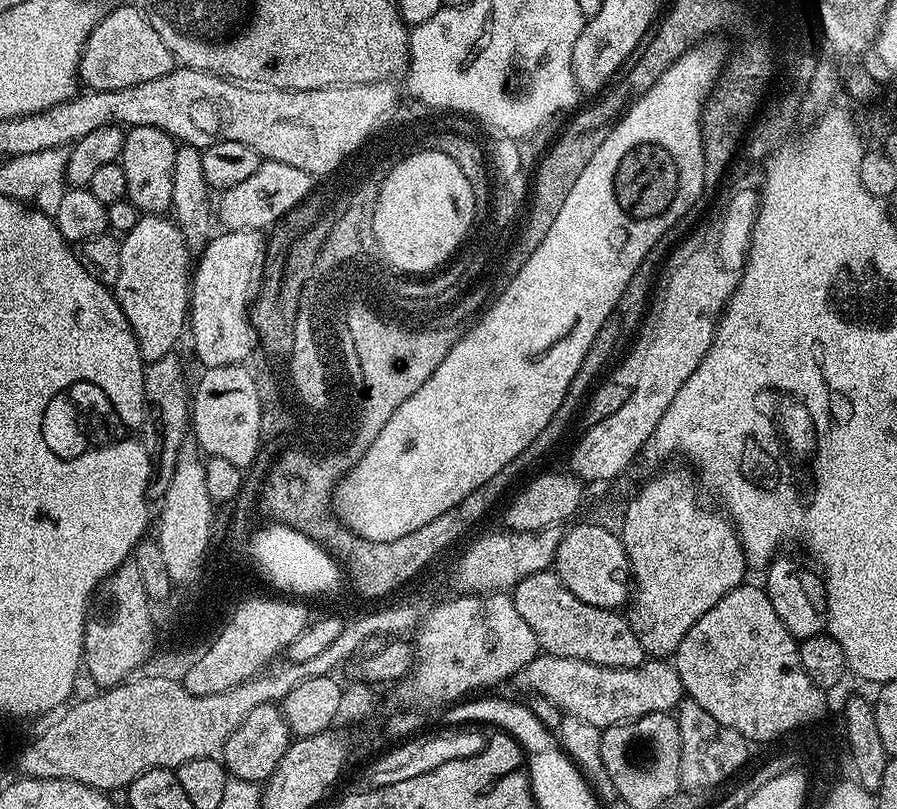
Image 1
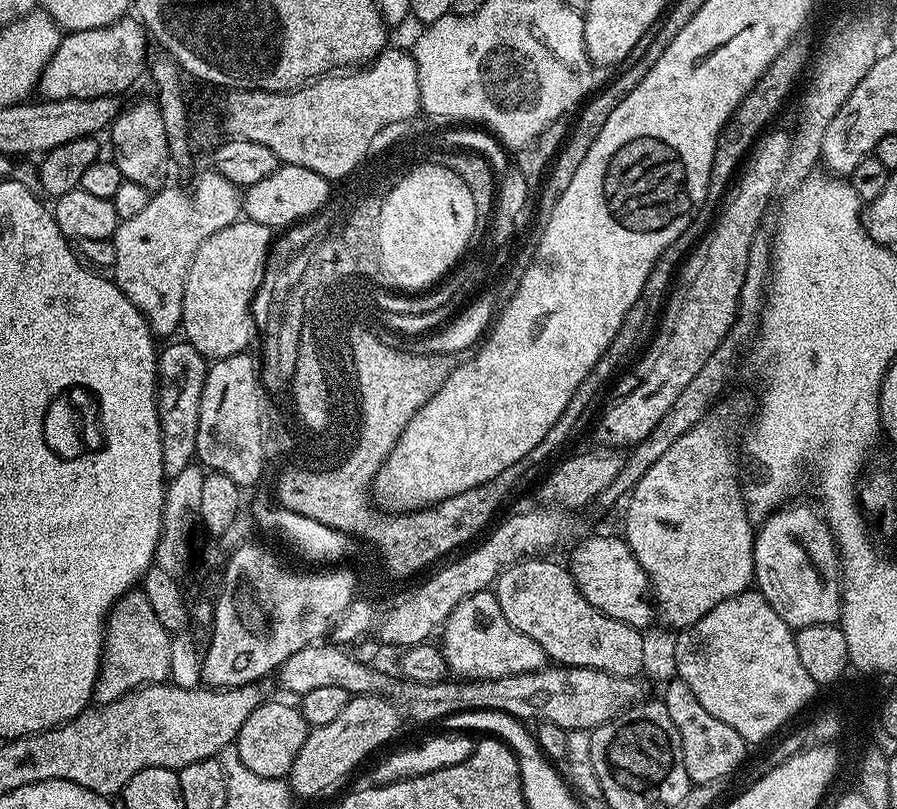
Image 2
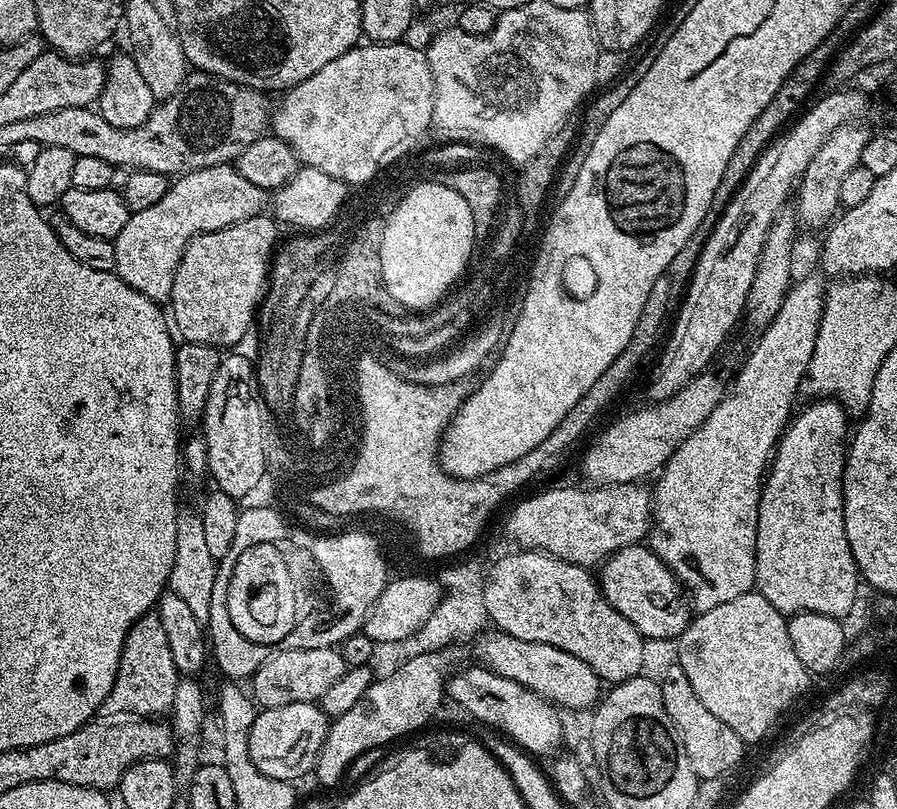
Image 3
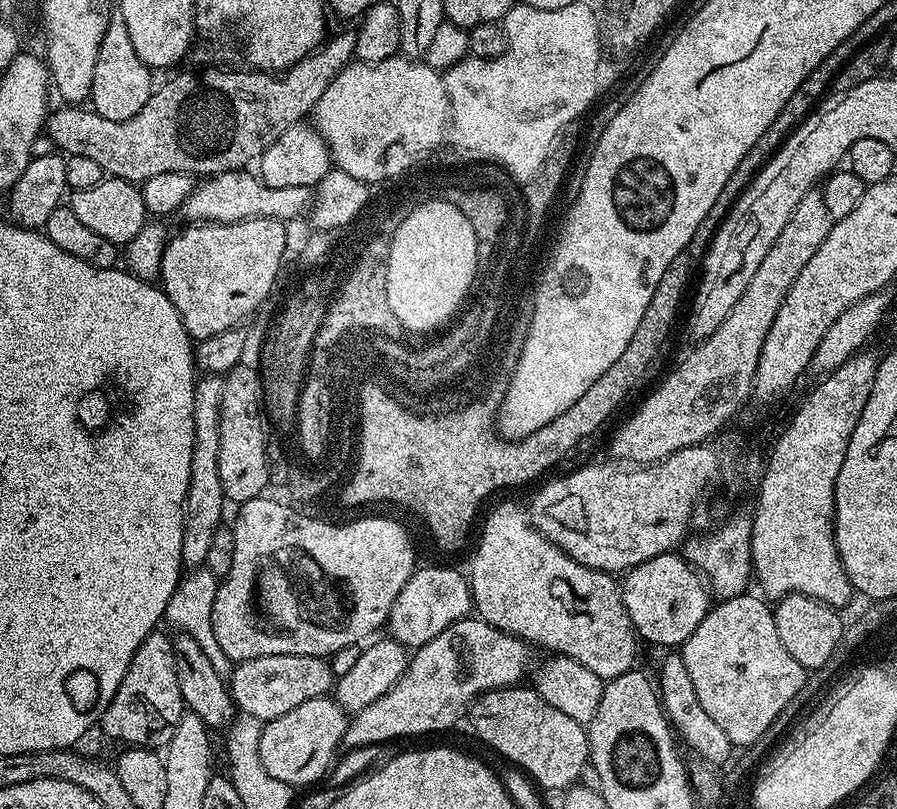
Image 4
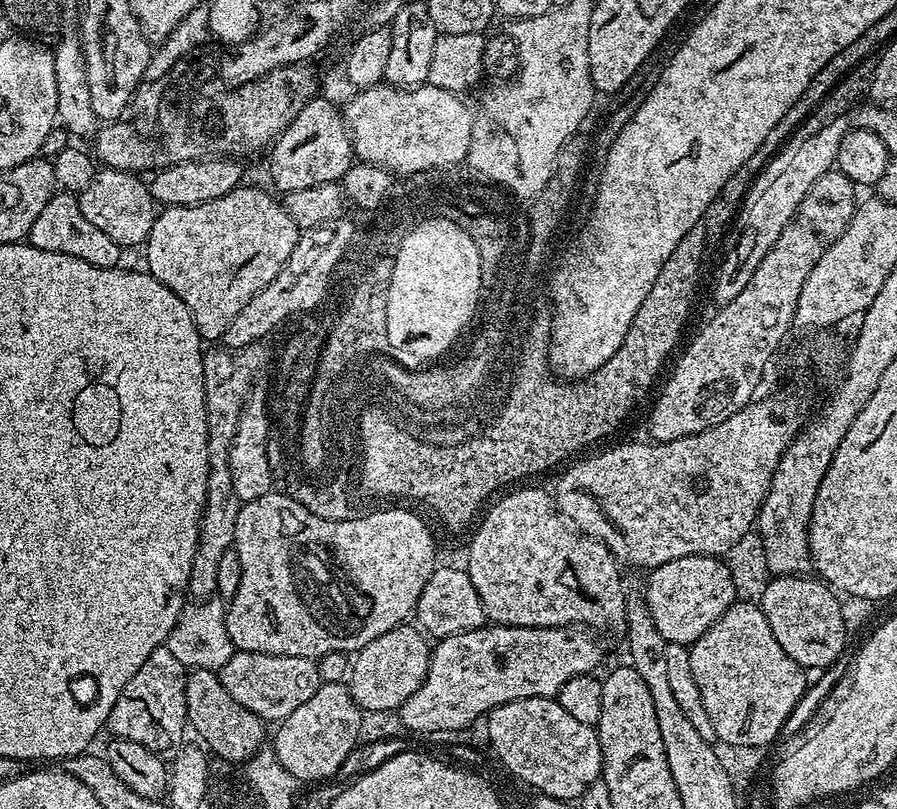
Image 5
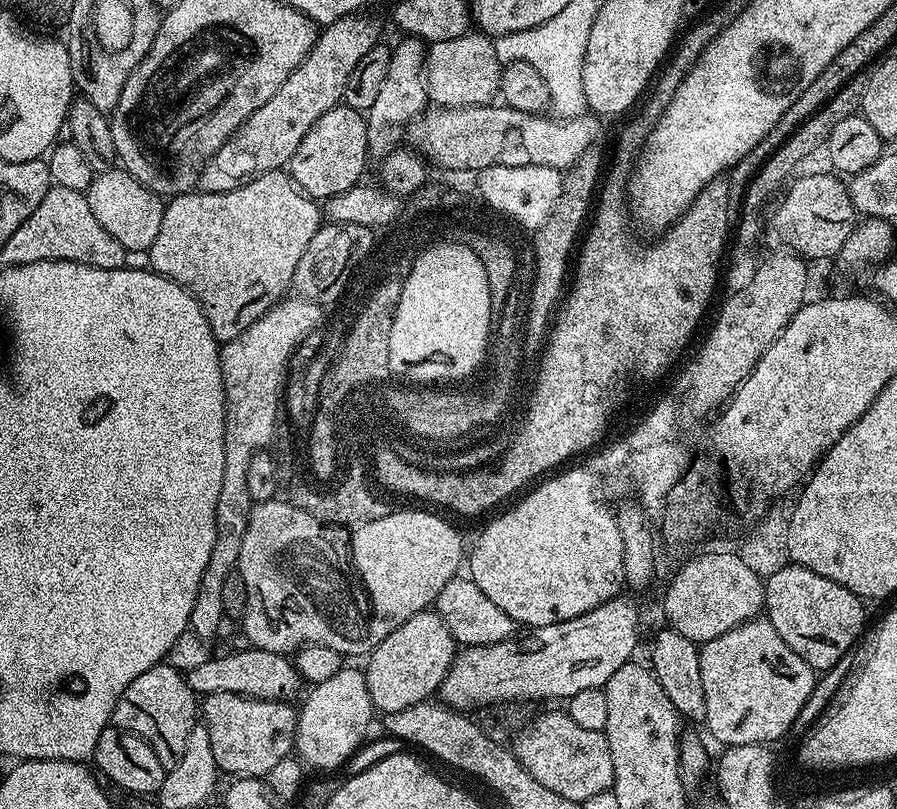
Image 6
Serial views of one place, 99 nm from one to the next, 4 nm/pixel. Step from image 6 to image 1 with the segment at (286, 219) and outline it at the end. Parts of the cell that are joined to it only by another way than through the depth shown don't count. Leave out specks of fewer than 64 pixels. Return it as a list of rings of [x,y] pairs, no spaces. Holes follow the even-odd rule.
[[[227,230],[213,235],[204,251],[199,253],[194,264],[194,273],[190,278],[190,336],[192,332],[192,348],[201,360],[204,368],[217,368],[231,364],[244,364],[247,356],[258,348],[256,331],[252,328],[250,309],[252,299],[262,282],[264,273],[264,246],[266,236],[263,231],[242,230],[229,232]]]

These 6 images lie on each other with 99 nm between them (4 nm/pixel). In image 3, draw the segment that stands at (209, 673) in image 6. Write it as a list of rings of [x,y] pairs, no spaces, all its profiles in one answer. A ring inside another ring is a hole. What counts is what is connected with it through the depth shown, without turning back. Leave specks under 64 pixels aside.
[[[303,648],[302,650],[273,651],[266,662],[250,677],[251,695],[260,708],[290,706],[290,702],[319,702],[322,694],[342,678],[346,665],[336,648]]]

